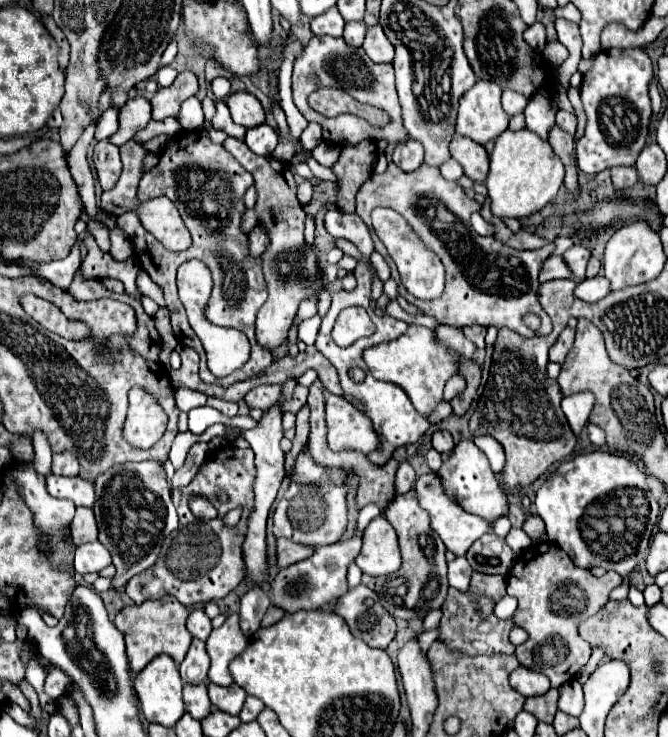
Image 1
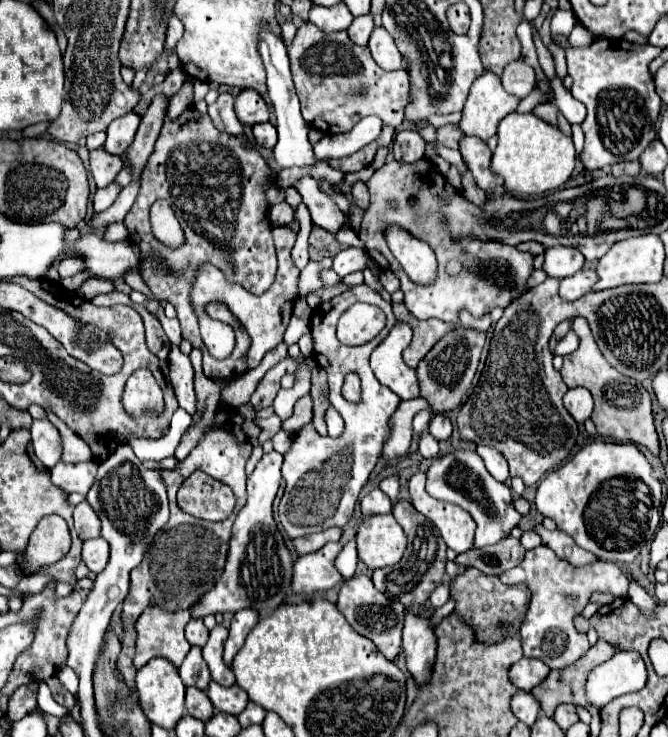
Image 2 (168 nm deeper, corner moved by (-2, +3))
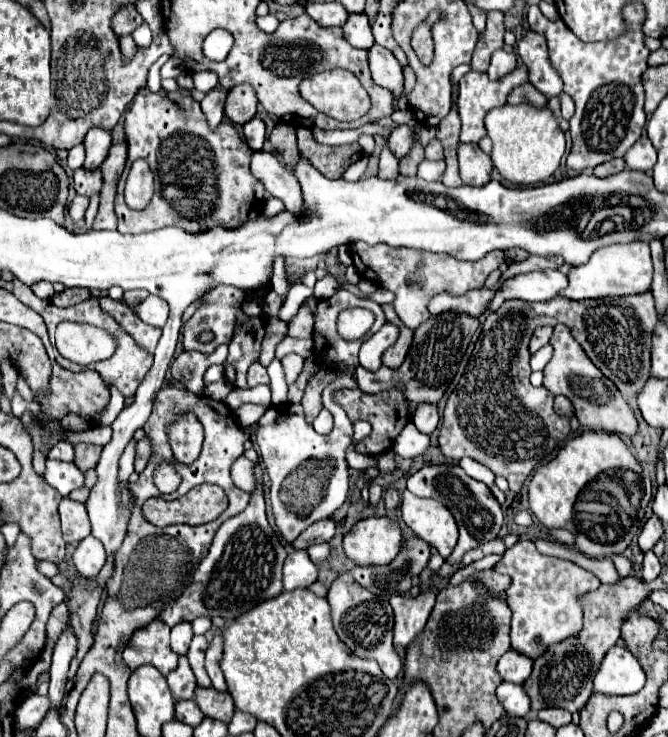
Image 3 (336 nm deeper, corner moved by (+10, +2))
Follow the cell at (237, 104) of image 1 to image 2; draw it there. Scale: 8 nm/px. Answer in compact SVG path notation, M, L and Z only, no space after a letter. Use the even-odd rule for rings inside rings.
M242 89L240 95L236 97L236 115L242 125L252 127L256 123L268 121L268 105L266 101L252 89Z

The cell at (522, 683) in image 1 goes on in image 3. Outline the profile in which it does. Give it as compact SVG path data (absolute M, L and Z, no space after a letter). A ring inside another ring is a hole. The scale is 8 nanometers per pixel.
M508 650L500 660L498 660L498 672L502 680L514 682L514 684L524 684L524 680L532 672L532 660L528 656L520 656L516 650Z

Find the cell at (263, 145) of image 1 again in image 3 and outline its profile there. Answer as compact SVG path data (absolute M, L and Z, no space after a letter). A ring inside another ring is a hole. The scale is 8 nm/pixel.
M252 118L250 122L244 124L244 136L246 136L246 144L252 150L260 150L264 140L266 140L266 126L260 118Z

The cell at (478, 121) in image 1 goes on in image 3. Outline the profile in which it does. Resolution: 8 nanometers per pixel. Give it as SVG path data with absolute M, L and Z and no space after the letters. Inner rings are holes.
M524 66L512 70L508 76L504 76L504 80L490 80L486 72L474 72L474 70L464 74L460 78L460 98L458 98L458 110L460 110L460 118L462 118L460 142L474 142L474 144L480 142L486 136L486 130L484 130L486 112L500 106L500 104L504 106L508 92L524 82L528 82L528 72Z

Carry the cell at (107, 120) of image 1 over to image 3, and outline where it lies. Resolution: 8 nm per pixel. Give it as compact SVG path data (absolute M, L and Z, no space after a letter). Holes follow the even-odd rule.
M78 144L78 146L74 146L74 148L70 148L70 152L68 152L68 168L72 168L72 170L76 170L76 168L80 168L82 164L84 164L84 146L82 144Z

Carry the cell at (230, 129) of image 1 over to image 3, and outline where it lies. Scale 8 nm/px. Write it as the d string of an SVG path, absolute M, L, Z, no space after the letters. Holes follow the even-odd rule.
M220 88L210 90L202 98L202 102L200 102L202 104L202 112L208 118L210 128L216 128L222 122L222 118L224 118L224 100L226 100L226 92L220 90Z

